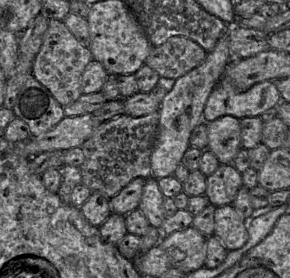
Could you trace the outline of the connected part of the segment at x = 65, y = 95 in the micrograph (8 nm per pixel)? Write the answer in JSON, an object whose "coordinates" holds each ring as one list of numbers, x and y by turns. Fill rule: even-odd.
{"coordinates":[[49,19,41,48,33,62,32,73,50,91,56,101,66,107,82,95,81,78,92,60,94,58,90,50,75,38,64,21]]}

